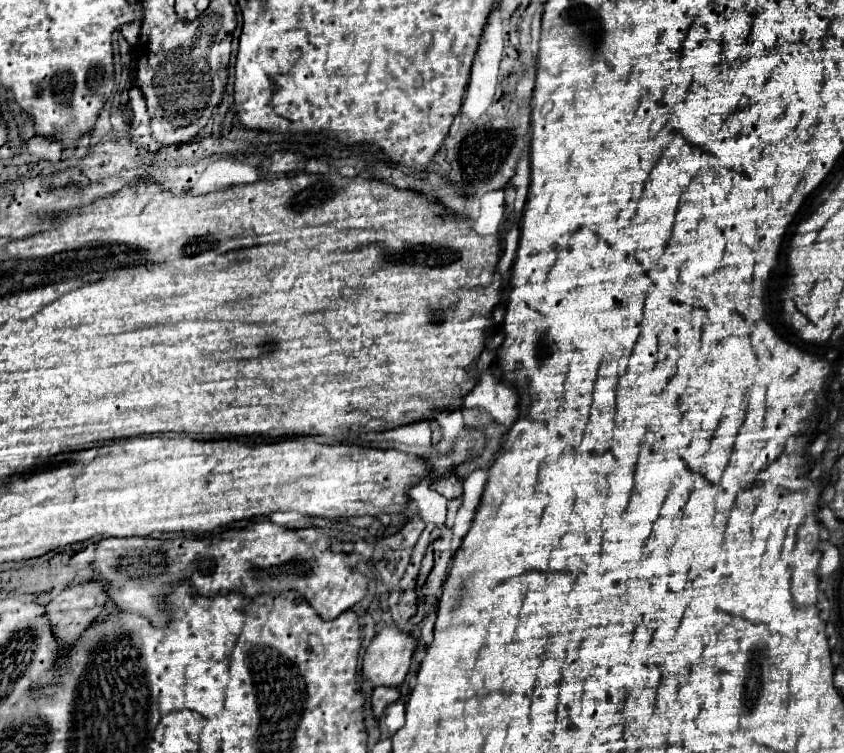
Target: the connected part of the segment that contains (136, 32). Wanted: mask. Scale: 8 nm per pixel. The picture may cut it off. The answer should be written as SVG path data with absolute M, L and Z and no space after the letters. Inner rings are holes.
M133 22L133 24L125 24L123 28L121 28L121 34L125 36L125 40L131 46L137 46L137 42L139 42L141 30L141 23L140 22Z

